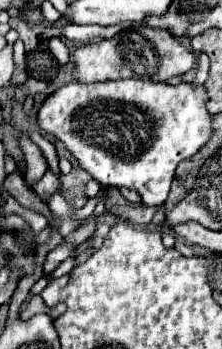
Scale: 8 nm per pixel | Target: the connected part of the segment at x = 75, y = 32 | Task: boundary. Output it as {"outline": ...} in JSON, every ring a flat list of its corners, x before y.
{"outline":[[68,24,61,28,61,33,69,41,88,43,97,37,112,38,116,34,116,29,113,26,101,27,97,25]]}

